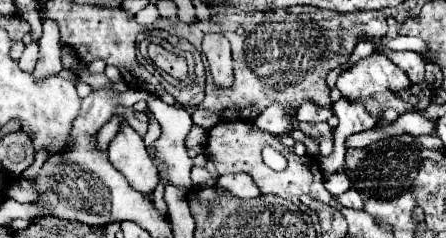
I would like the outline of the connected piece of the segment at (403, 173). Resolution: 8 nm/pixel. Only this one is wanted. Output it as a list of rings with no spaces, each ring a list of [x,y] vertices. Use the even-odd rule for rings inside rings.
[[[398,135],[388,137],[384,141],[376,141],[364,149],[348,149],[344,165],[346,173],[354,181],[354,189],[362,195],[362,199],[394,199],[410,189],[414,177],[422,167],[422,161],[424,159],[420,153],[420,145],[408,135]]]

